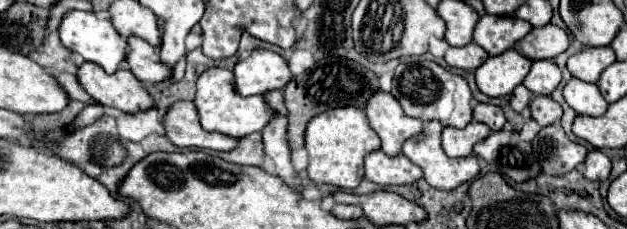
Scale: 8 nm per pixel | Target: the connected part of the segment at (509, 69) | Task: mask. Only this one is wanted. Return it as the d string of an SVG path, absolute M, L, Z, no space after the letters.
M511 48L499 56L487 58L475 70L477 88L491 98L507 96L523 82L523 76L529 72L529 68L531 62Z

